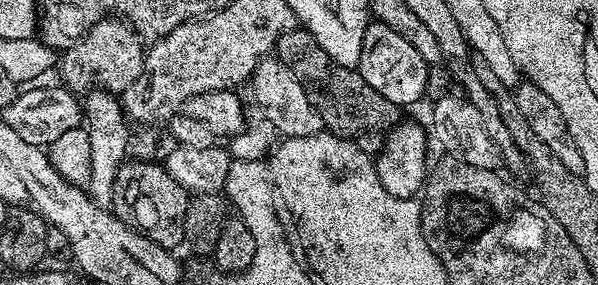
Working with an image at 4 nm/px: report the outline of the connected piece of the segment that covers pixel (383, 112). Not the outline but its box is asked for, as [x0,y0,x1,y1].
[274,28,400,140]

